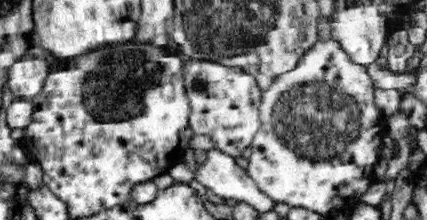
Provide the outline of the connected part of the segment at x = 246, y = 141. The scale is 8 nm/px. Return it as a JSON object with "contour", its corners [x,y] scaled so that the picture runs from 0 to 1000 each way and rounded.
{"contour":[[[429,268],[424,336],[433,427],[440,436],[452,609],[482,614],[501,677],[548,723],[564,714],[567,695],[588,668],[593,623],[611,568],[607,486],[616,414],[600,355],[560,305],[534,305],[499,277],[461,268]]]}

